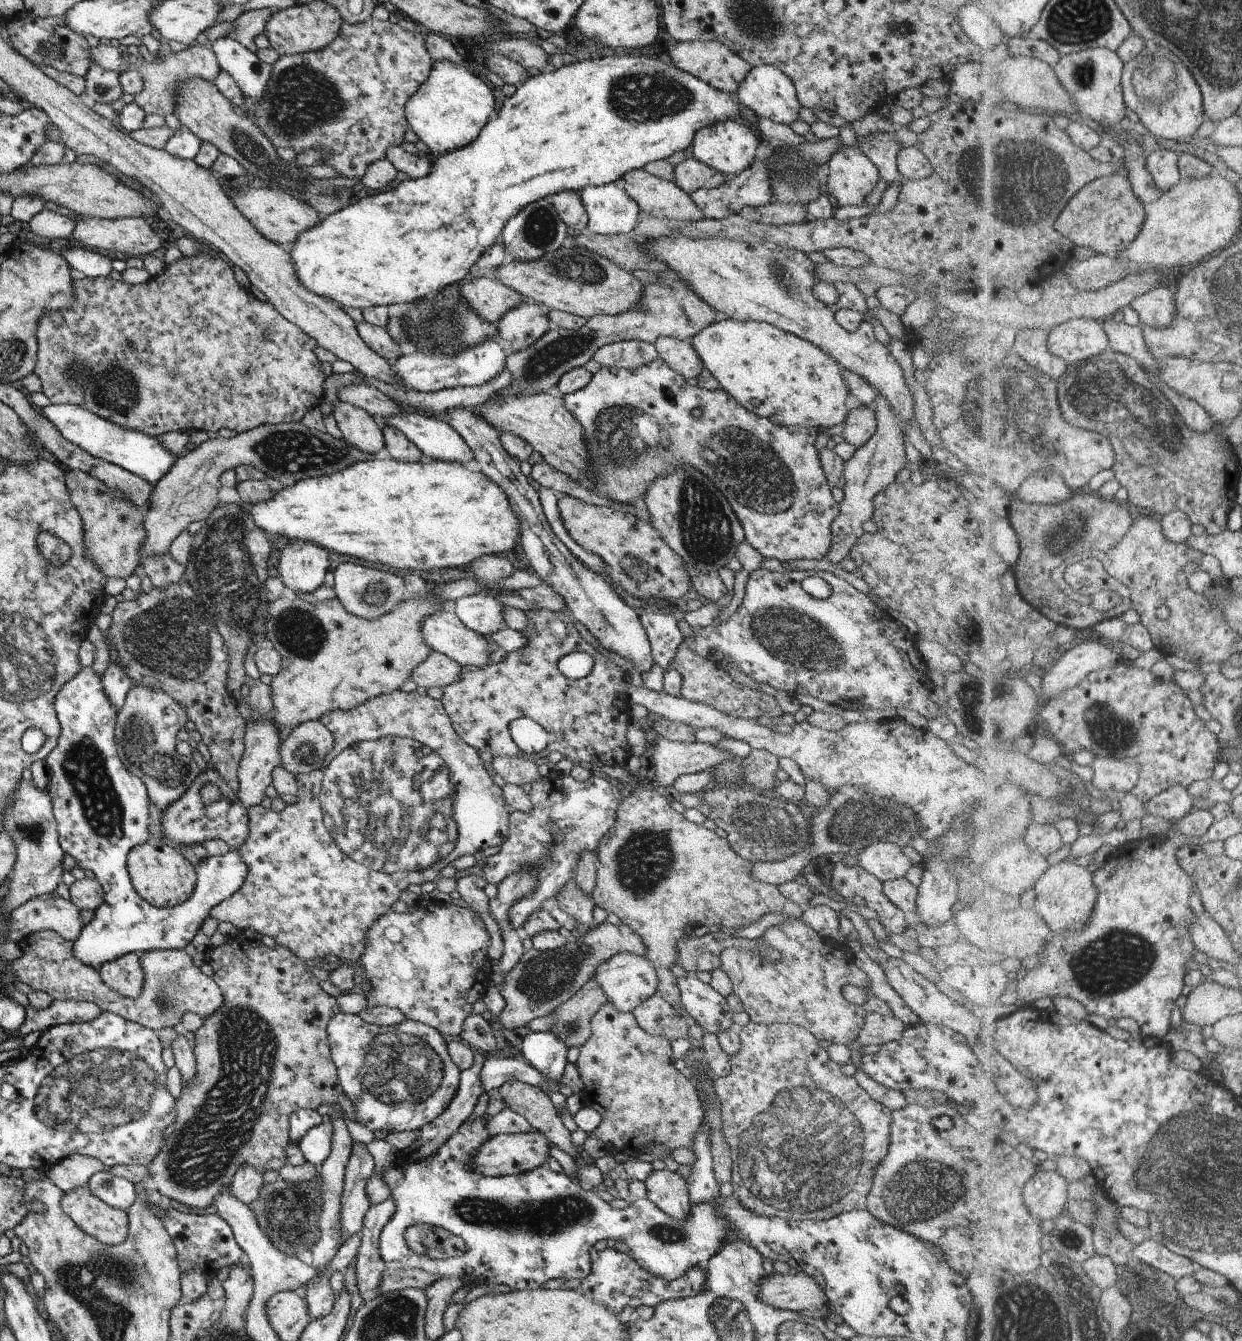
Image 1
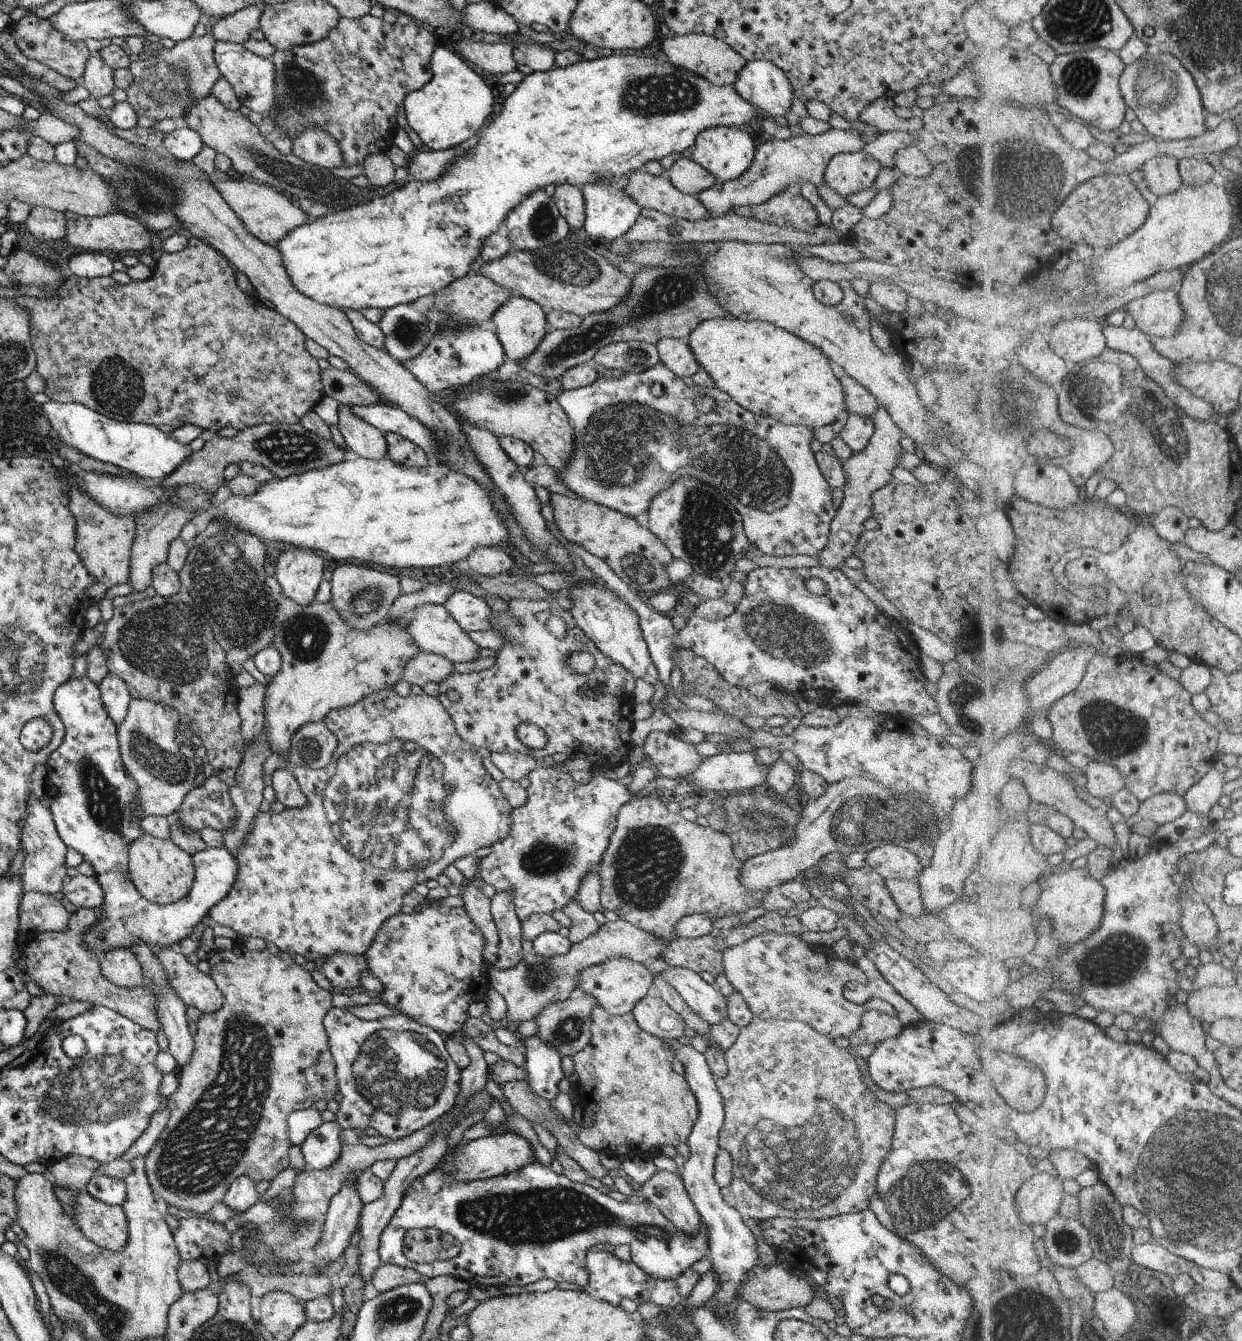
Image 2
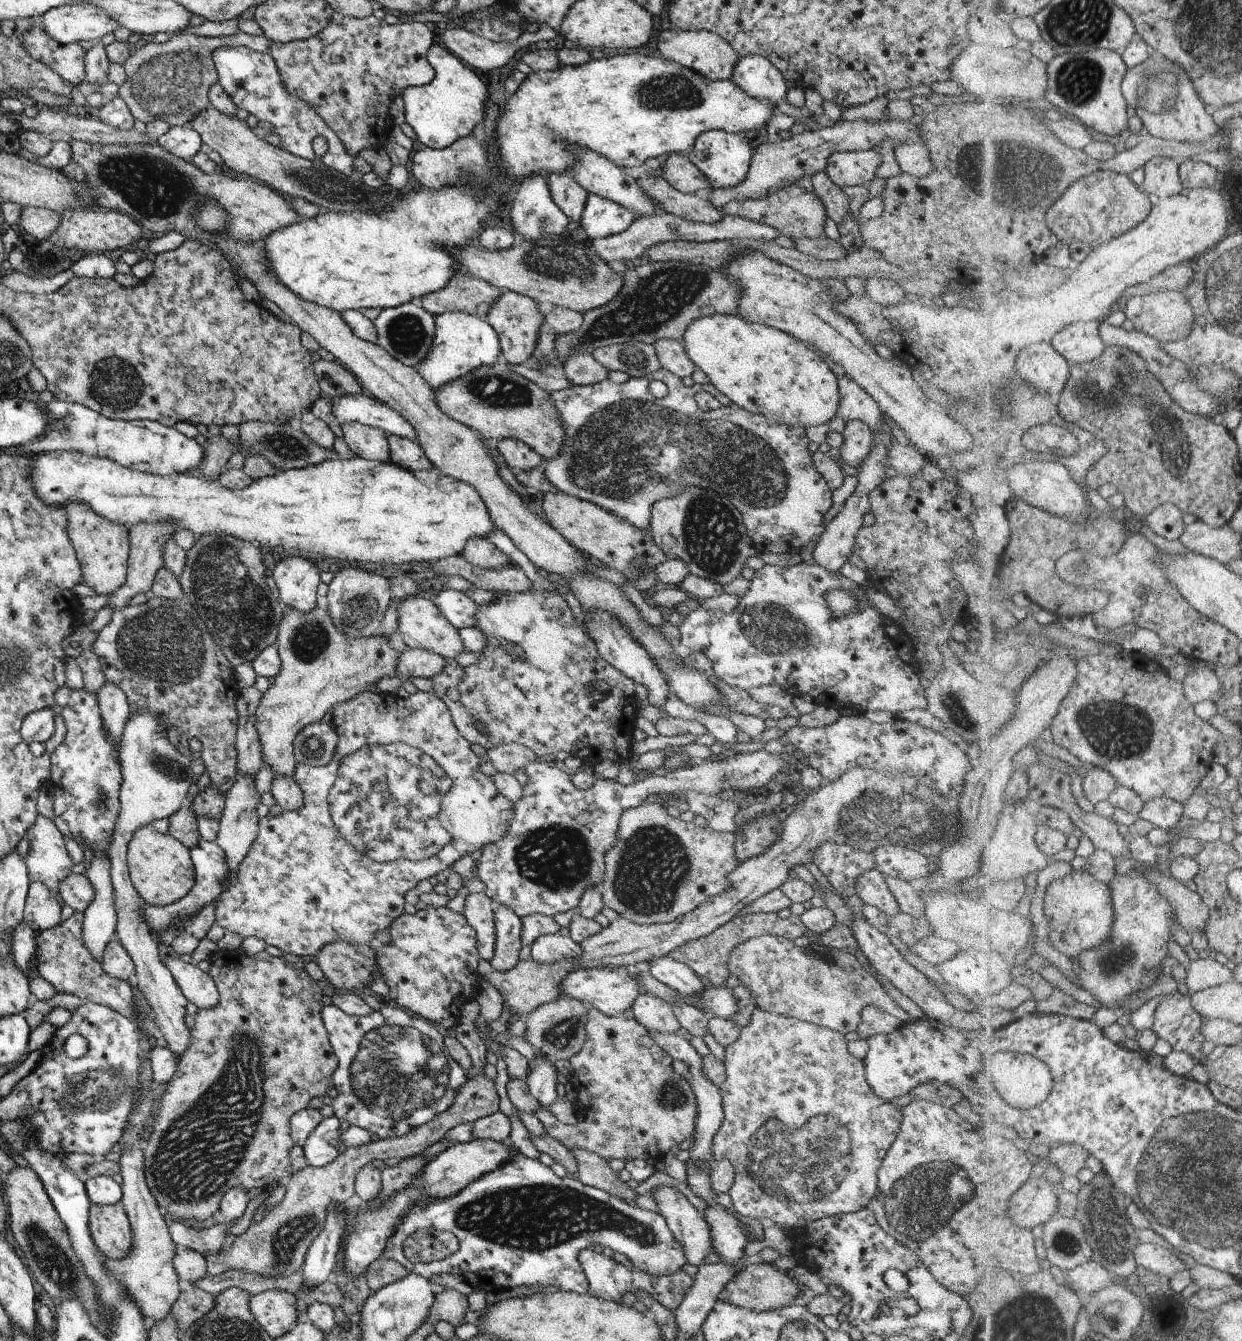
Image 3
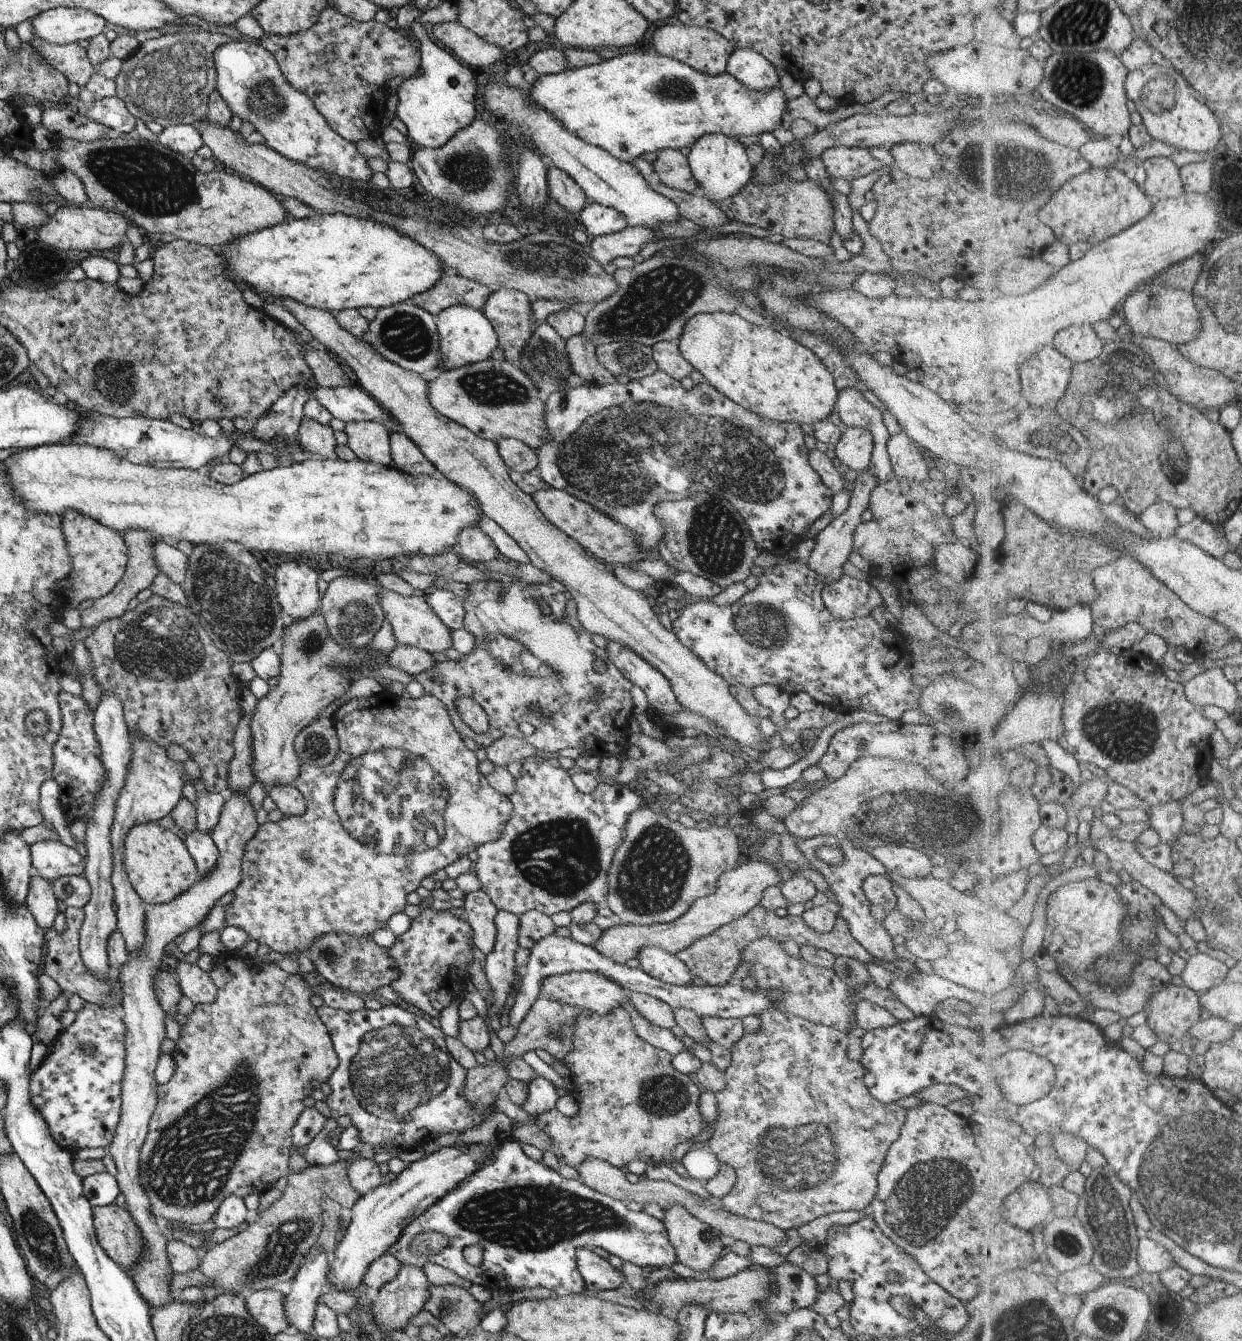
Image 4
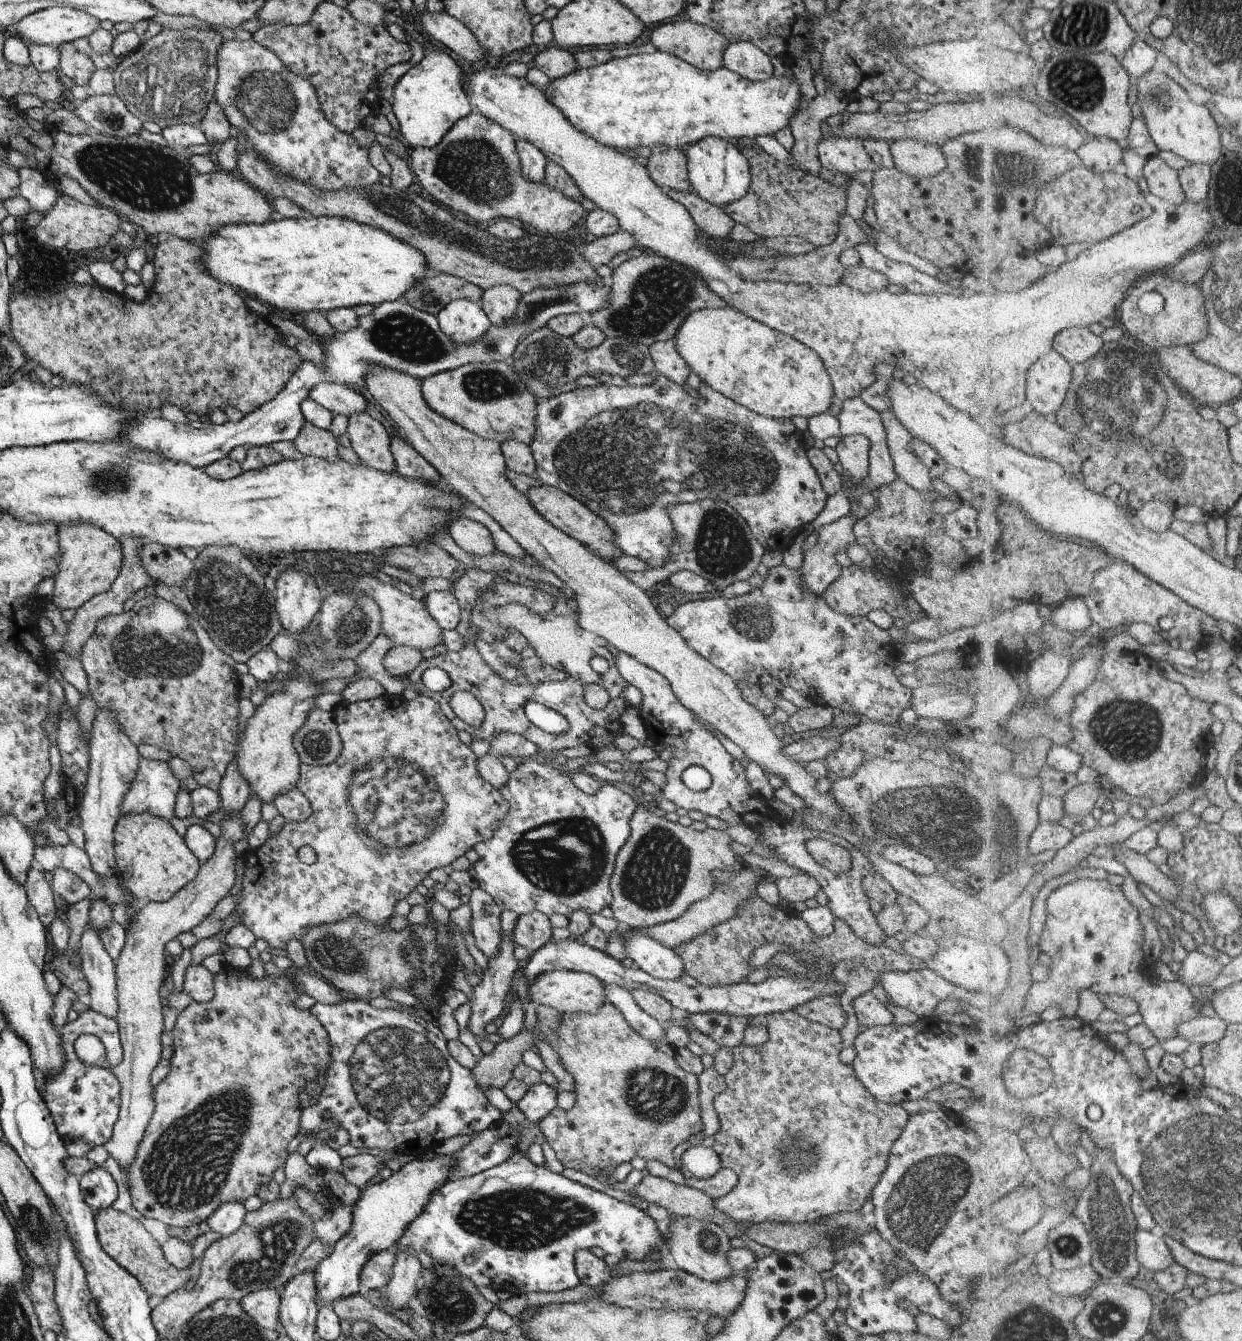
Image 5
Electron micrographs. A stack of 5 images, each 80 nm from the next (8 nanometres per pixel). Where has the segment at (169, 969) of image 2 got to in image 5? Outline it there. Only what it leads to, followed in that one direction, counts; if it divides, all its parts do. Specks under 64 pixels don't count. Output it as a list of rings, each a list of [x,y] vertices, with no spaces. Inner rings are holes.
[[[187,965],[180,988],[193,1001],[204,1003],[214,995],[214,976],[201,965]]]

